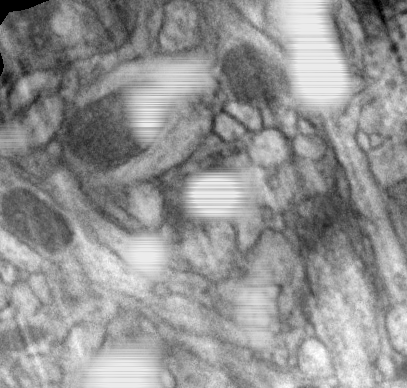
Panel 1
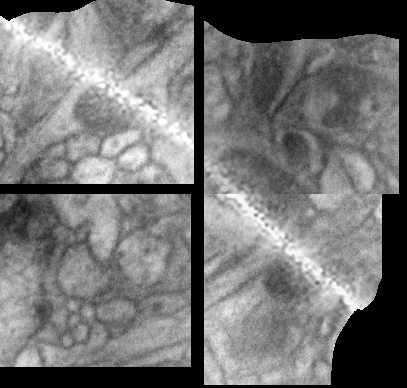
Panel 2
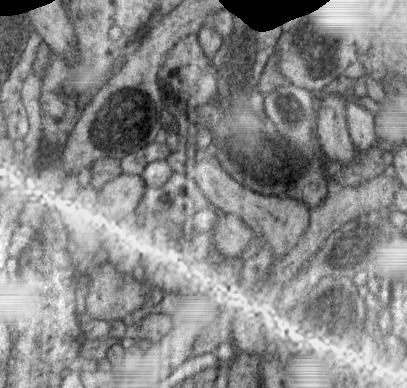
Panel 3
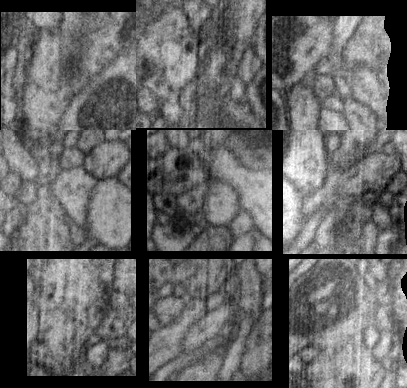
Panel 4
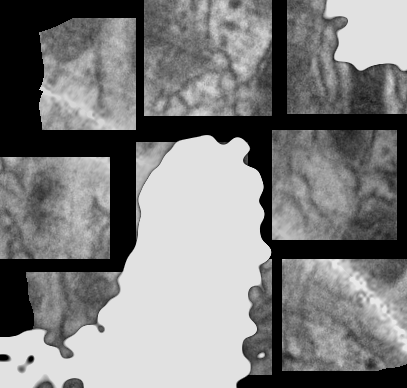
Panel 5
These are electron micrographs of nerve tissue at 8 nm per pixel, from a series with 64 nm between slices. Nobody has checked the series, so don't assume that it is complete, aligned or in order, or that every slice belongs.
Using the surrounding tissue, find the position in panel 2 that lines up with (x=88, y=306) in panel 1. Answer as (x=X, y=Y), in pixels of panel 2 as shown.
(x=243, y=354)

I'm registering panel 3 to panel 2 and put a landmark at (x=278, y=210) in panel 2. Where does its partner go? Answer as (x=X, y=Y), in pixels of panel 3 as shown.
(x=300, y=173)

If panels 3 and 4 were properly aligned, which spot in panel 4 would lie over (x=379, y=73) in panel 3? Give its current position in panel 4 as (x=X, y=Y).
(x=353, y=73)

